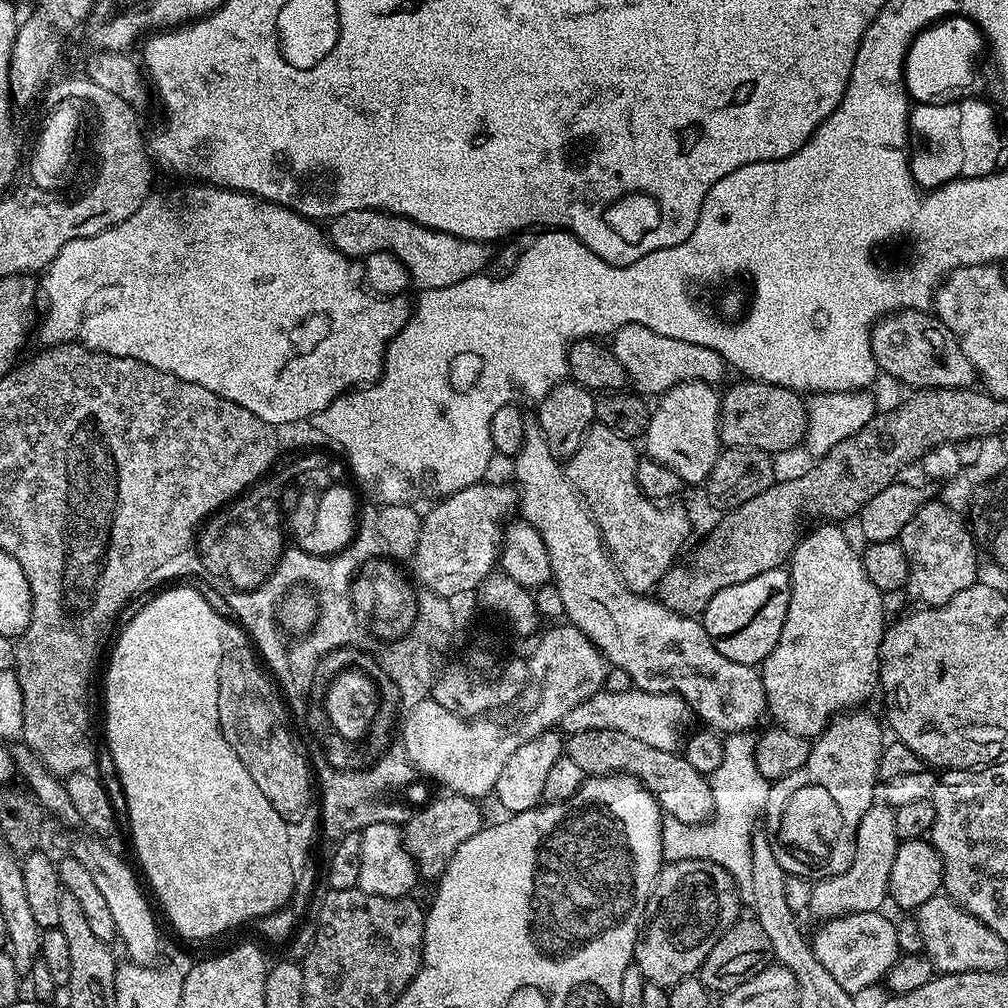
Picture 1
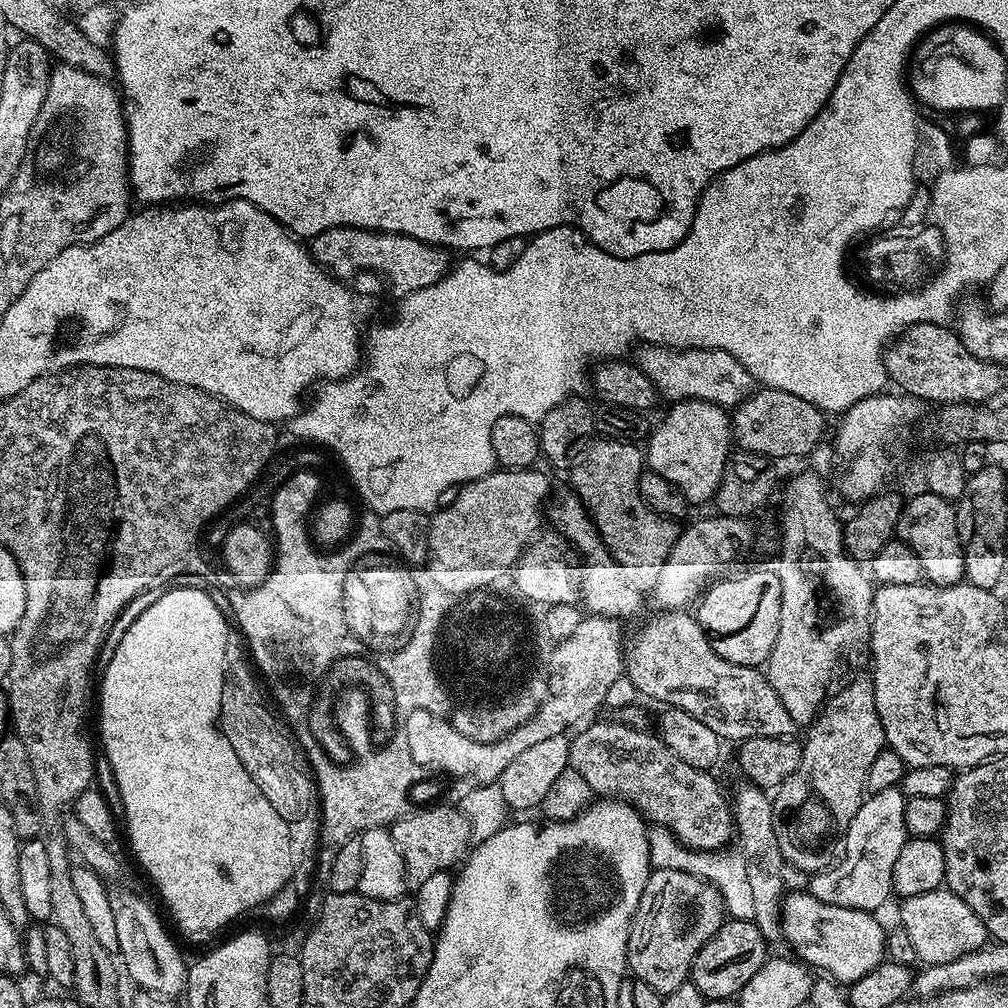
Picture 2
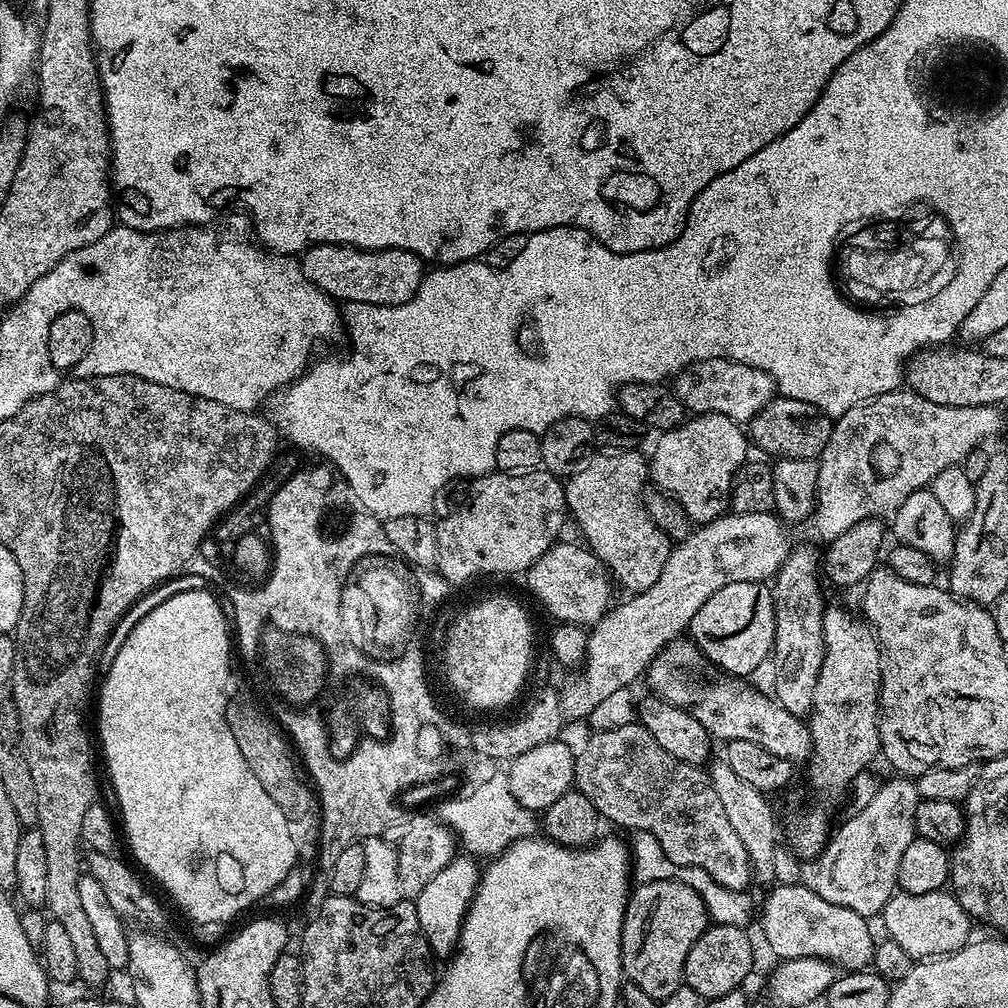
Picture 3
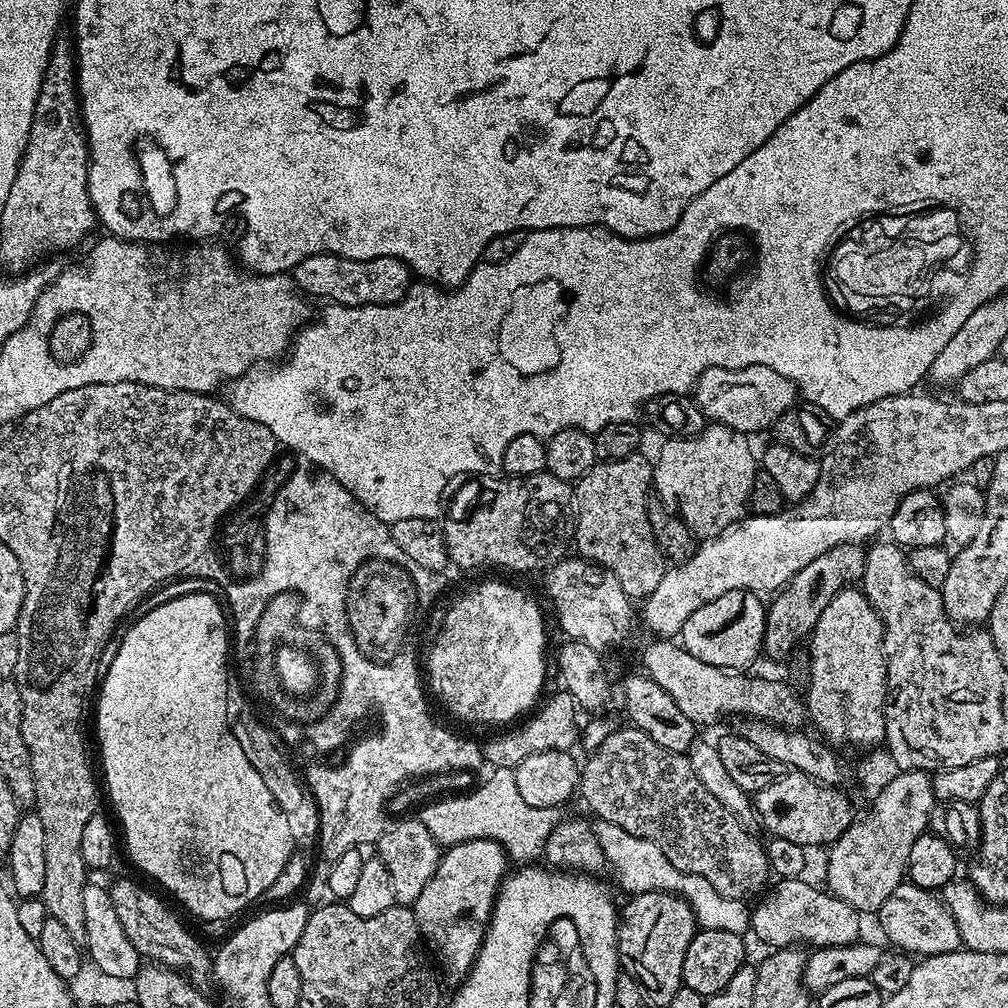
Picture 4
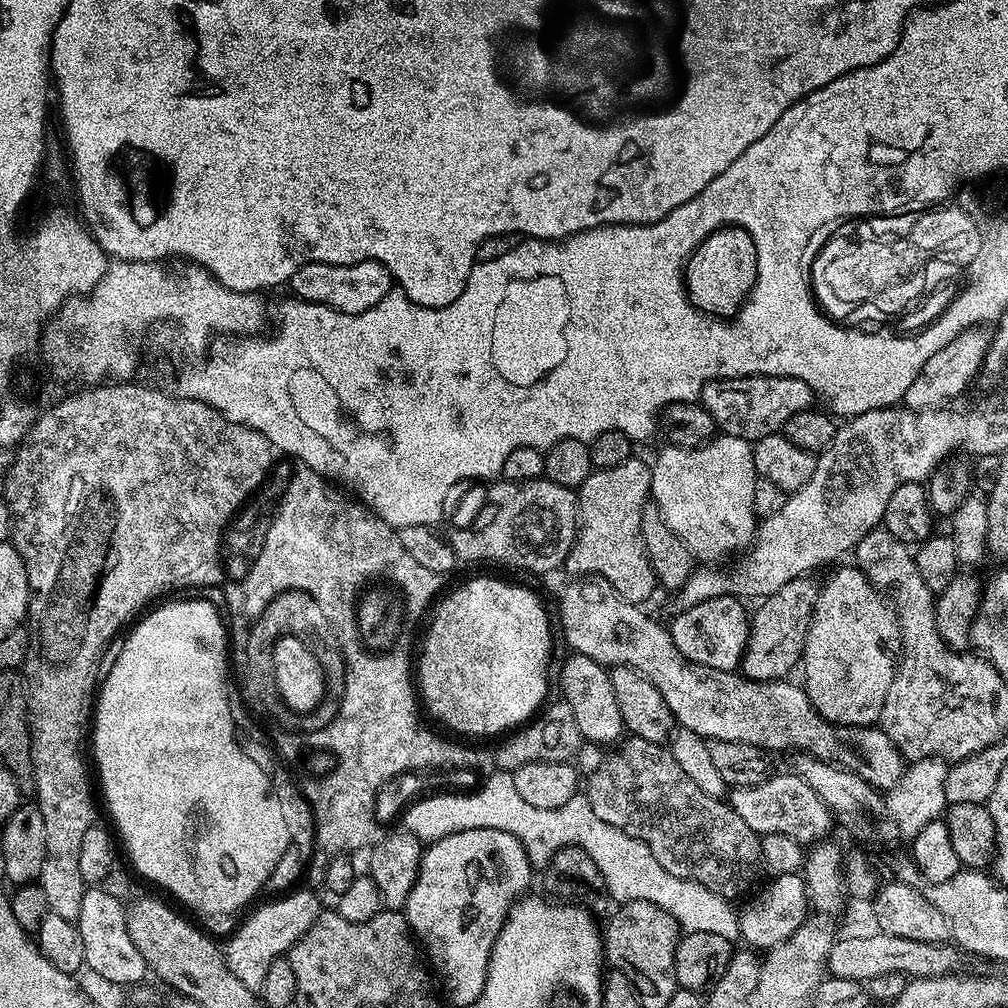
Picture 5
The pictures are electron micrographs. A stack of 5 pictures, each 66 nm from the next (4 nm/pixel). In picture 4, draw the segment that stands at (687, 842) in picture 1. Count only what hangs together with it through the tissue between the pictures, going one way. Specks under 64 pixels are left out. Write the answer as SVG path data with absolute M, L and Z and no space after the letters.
M604 820L595 825L596 837L600 849L604 852L607 867L612 867L616 880L628 891L628 894L637 892L673 892L675 896L682 896L694 910L696 922L700 928L710 930L730 930L730 934L744 936L750 928L750 908L744 900L723 897L710 886L710 882L702 876L691 876L676 870L674 866L662 862L657 845L646 838L628 834L621 827L611 825Z

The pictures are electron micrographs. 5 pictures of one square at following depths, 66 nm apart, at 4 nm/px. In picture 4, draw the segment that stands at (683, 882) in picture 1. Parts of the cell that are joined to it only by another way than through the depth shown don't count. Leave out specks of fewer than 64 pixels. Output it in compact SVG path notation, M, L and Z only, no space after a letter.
M637 892L629 900L616 925L620 967L638 981L653 1006L663 1006L683 985L682 961L698 930L696 915L684 897L673 892Z

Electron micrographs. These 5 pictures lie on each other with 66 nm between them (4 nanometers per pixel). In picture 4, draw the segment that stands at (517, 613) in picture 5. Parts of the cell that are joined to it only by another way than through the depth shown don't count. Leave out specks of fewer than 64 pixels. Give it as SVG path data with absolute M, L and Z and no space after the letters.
M486 582L460 597L446 612L440 630L430 648L428 662L424 664L426 682L429 691L438 696L439 700L458 718L466 722L480 724L505 724L515 721L518 715L525 715L536 703L537 696L542 690L546 676L544 654L546 652L546 628L539 606L522 590L502 582Z

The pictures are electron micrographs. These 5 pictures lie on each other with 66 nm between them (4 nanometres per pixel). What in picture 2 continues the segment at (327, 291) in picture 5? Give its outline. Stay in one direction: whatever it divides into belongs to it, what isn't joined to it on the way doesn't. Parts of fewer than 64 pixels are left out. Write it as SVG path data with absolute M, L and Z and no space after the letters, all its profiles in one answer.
M331 228L311 237L310 251L315 260L341 282L351 281L351 276L356 276L359 272L381 272L388 279L389 286L394 291L400 292L399 294L434 286L434 282L438 282L450 271L449 253L445 249L436 248L433 244L427 244L418 238L410 238L397 232L371 232L368 228Z

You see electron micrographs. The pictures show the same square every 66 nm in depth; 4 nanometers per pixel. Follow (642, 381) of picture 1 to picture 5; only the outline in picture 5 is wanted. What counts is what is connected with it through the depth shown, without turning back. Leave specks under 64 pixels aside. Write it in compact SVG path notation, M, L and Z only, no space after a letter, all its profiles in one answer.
M735 376L712 380L700 391L699 403L714 418L717 429L725 436L741 436L755 442L780 432L794 414L813 407L814 393L806 382L789 376Z

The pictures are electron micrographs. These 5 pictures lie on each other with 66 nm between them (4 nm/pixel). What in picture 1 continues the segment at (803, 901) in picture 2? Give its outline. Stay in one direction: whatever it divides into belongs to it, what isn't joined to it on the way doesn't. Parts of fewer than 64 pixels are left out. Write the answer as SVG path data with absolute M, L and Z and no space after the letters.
M880 912L836 916L833 920L823 921L819 926L821 928L816 933L811 933L810 936L814 958L818 958L818 962L822 962L822 966L826 966L826 970L830 970L834 982L838 982L838 986L842 986L842 990L847 992L859 994L863 988L868 988L871 984L880 984L891 967L894 966L896 960L902 955L898 946L895 923L891 919L888 921L884 914Z

